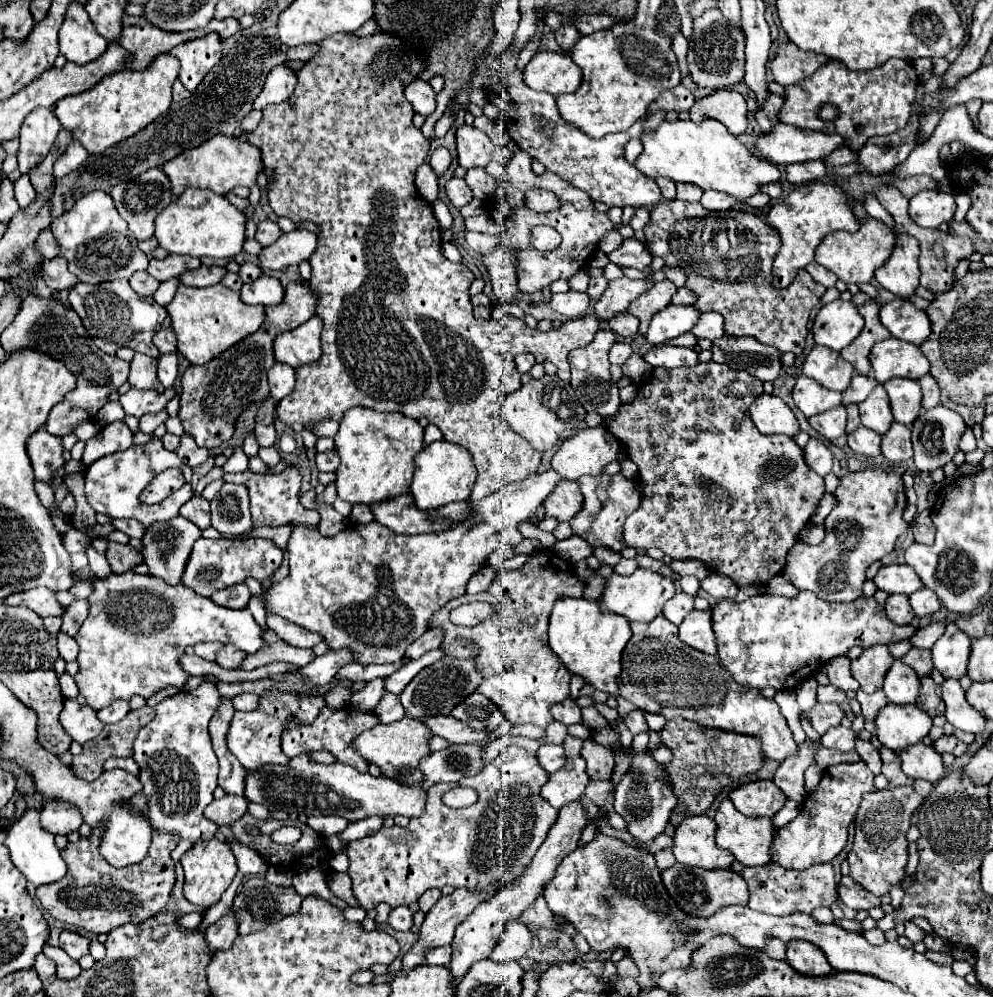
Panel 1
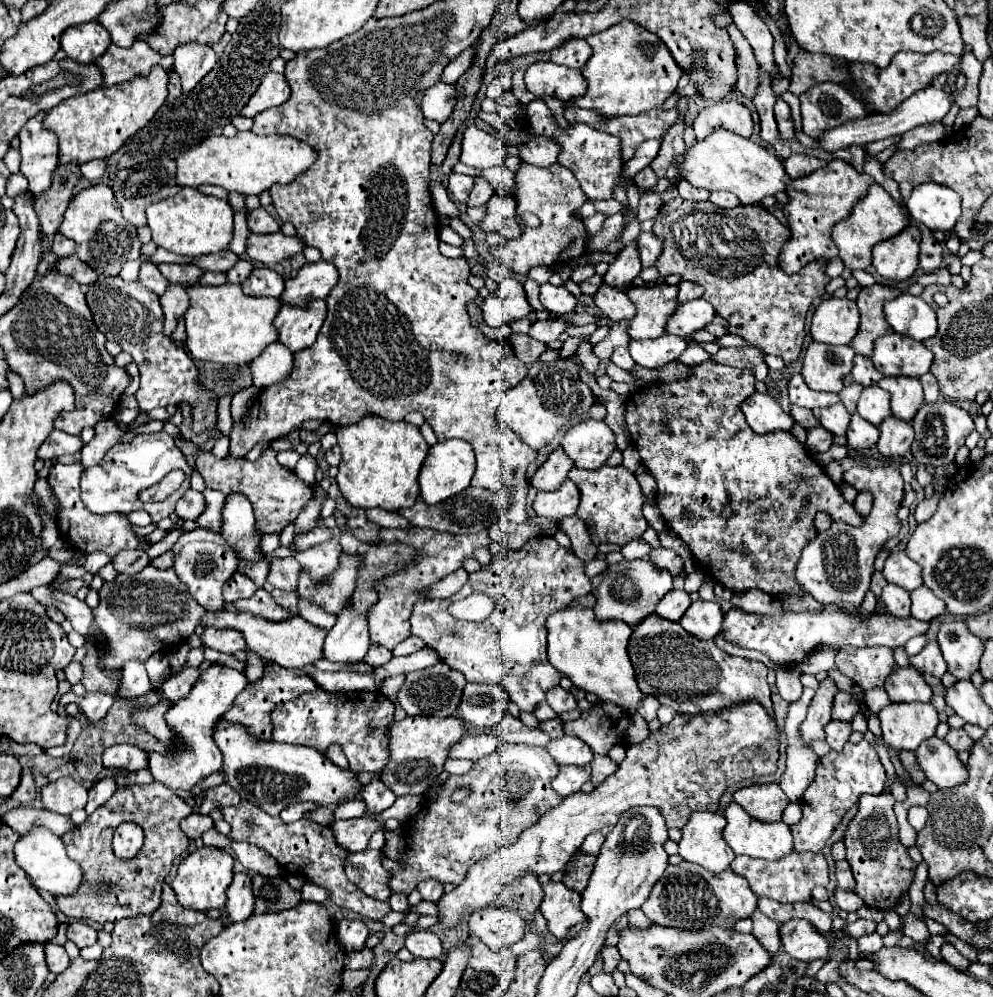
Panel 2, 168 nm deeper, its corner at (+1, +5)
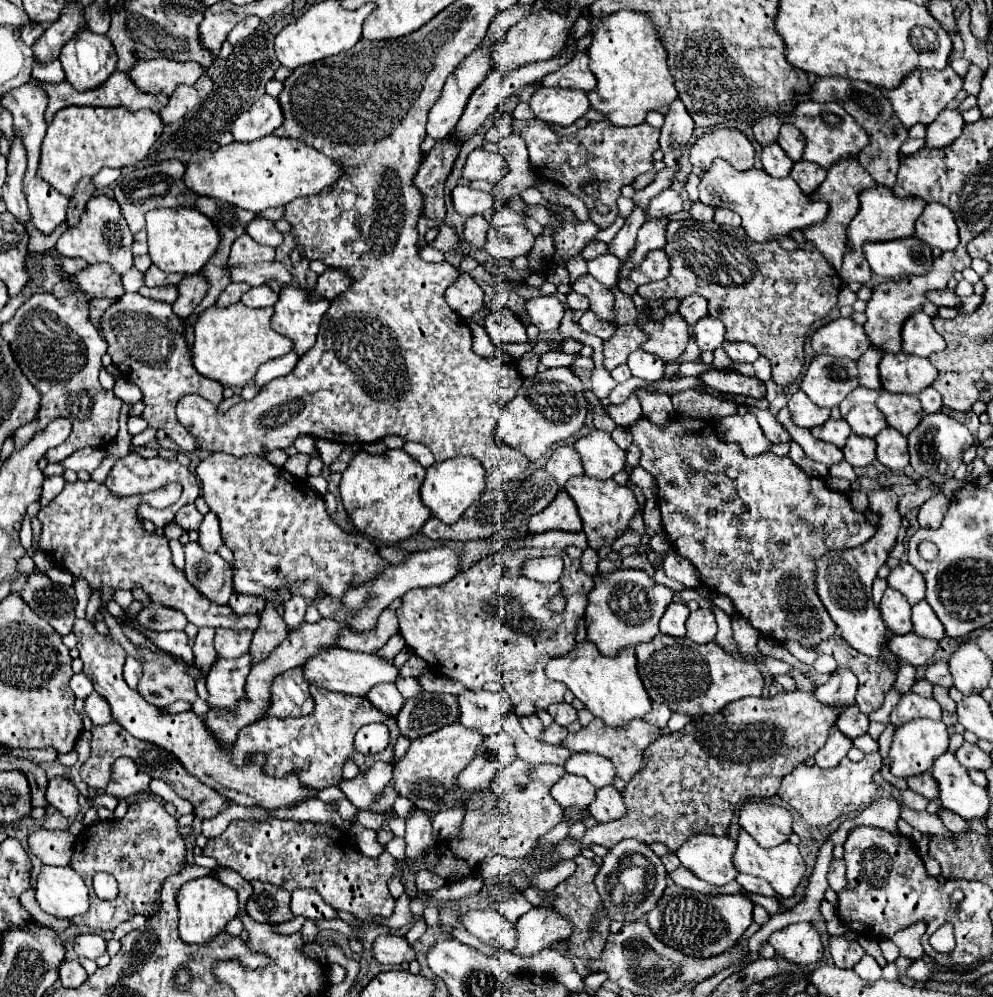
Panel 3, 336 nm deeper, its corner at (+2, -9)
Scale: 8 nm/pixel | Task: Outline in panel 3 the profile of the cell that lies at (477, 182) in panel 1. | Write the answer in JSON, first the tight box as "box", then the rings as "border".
{"box":[463,214,489,250],"border":[[[475,214],[467,220],[463,230],[463,242],[467,244],[469,250],[483,250],[487,228],[489,228],[489,222],[483,218],[483,214]]]}

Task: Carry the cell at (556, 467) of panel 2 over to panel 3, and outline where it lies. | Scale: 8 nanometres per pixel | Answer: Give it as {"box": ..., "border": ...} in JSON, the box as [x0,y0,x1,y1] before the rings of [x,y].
{"box":[545,446,583,486],"border":[[[573,446],[555,448],[545,468],[557,480],[559,486],[565,486],[565,482],[571,476],[581,476],[583,474],[583,464],[581,464],[579,454],[575,452]]]}

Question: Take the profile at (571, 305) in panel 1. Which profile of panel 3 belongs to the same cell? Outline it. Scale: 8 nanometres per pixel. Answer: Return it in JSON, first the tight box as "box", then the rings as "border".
{"box":[525,296,565,332],"border":[[[537,296],[525,302],[529,322],[535,324],[541,332],[551,332],[559,328],[565,306],[557,296]]]}

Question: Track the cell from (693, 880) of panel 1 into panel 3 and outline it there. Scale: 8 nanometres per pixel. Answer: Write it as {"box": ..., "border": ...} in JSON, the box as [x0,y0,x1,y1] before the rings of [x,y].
{"box":[647,884,753,958],"border":[[[673,884],[667,886],[659,904],[647,914],[647,924],[653,934],[667,946],[693,958],[711,958],[737,944],[737,940],[753,922],[751,914],[753,902],[747,900],[743,894],[709,896]]]}

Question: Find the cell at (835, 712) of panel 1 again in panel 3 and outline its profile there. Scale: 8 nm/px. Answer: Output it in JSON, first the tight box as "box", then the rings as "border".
{"box":[835,704,869,740],"border":[[[853,704],[853,706],[845,708],[845,710],[839,714],[839,720],[837,720],[835,726],[837,726],[845,736],[849,736],[849,738],[853,740],[853,738],[857,738],[857,736],[861,736],[861,734],[867,732],[867,728],[869,728],[869,716],[863,714],[863,712],[859,712],[857,704]]]}

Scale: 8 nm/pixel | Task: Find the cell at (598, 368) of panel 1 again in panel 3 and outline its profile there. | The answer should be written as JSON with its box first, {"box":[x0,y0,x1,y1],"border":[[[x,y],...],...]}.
{"box":[603,326,647,370],"border":[[[619,326],[615,328],[615,334],[603,342],[603,356],[605,356],[605,368],[613,370],[619,364],[625,364],[629,354],[635,352],[643,342],[647,340],[647,332],[643,332],[639,326]]]}

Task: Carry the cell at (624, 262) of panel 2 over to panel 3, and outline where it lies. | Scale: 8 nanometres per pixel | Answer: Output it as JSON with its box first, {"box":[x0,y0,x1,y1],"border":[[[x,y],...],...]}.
{"box":[619,216,669,280],"border":[[[667,216],[661,218],[661,220],[651,220],[651,218],[645,220],[645,224],[639,228],[639,236],[637,236],[635,248],[631,250],[629,262],[627,262],[627,264],[621,268],[621,272],[619,272],[619,280],[627,278],[627,276],[631,274],[631,268],[633,268],[635,264],[639,264],[649,250],[665,248],[665,244],[667,244],[667,238],[665,238],[665,234],[667,234],[667,224],[669,224],[669,218],[667,218]]]}

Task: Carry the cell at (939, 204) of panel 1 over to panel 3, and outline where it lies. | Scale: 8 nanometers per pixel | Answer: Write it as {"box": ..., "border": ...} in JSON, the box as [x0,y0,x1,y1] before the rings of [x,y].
{"box":[915,202,959,250],"border":[[[937,202],[925,206],[915,224],[915,234],[925,244],[937,246],[941,250],[953,250],[959,244],[959,232],[951,210]]]}

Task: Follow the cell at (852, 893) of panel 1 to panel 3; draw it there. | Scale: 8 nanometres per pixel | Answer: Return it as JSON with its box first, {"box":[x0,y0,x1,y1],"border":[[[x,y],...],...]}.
{"box":[829,858,847,892],"border":[[[833,858],[831,866],[829,866],[829,886],[835,892],[841,892],[845,888],[847,880],[845,880],[845,864],[841,858]]]}

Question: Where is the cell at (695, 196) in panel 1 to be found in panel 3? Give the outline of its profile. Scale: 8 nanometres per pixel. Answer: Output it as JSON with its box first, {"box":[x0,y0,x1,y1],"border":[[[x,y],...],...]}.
{"box":[691,202,715,220],"border":[[[695,202],[691,206],[691,218],[693,220],[713,220],[713,214],[715,214],[715,208],[707,206],[703,202]]]}

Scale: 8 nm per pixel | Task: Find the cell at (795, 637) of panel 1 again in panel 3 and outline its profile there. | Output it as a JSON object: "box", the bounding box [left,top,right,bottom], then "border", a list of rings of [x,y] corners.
{"box":[889,632,939,668],"border":[[[909,632],[903,636],[891,636],[889,646],[891,646],[891,652],[897,658],[901,658],[901,662],[917,668],[917,666],[929,666],[933,662],[933,656],[937,652],[939,642],[919,638],[917,634]]]}

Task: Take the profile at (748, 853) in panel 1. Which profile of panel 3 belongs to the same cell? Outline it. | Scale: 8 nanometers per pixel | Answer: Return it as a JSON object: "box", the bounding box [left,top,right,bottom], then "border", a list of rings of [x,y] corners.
{"box":[735,830,805,896],"border":[[[743,830],[739,832],[739,840],[737,840],[735,868],[743,874],[751,874],[751,876],[767,880],[779,896],[793,896],[793,890],[797,888],[797,884],[801,882],[801,878],[805,874],[805,862],[795,844],[783,842],[771,850],[765,850],[759,844],[755,844],[755,840],[751,836],[747,836],[747,832],[743,832]]]}

